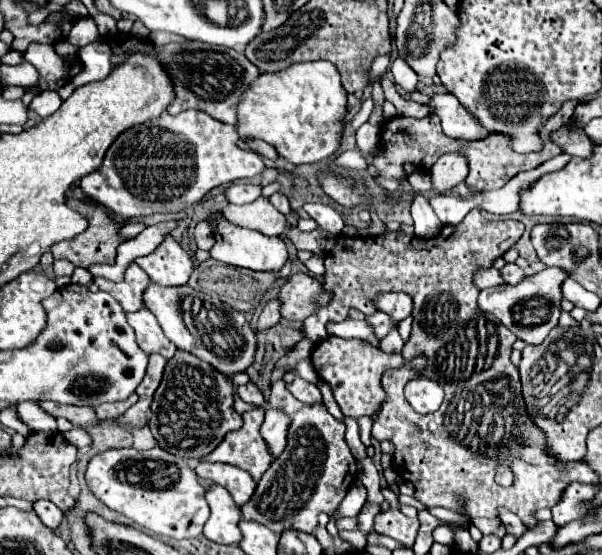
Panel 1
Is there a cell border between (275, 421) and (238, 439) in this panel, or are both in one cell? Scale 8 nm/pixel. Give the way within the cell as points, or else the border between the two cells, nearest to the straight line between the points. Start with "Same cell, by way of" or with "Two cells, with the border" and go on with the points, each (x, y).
Two cells, with the border (265, 411), (265, 416), (262, 425), (260, 426), (260, 434), (262, 435), (263, 441), (266, 442), (267, 449), (270, 451), (271, 457), (273, 459)

